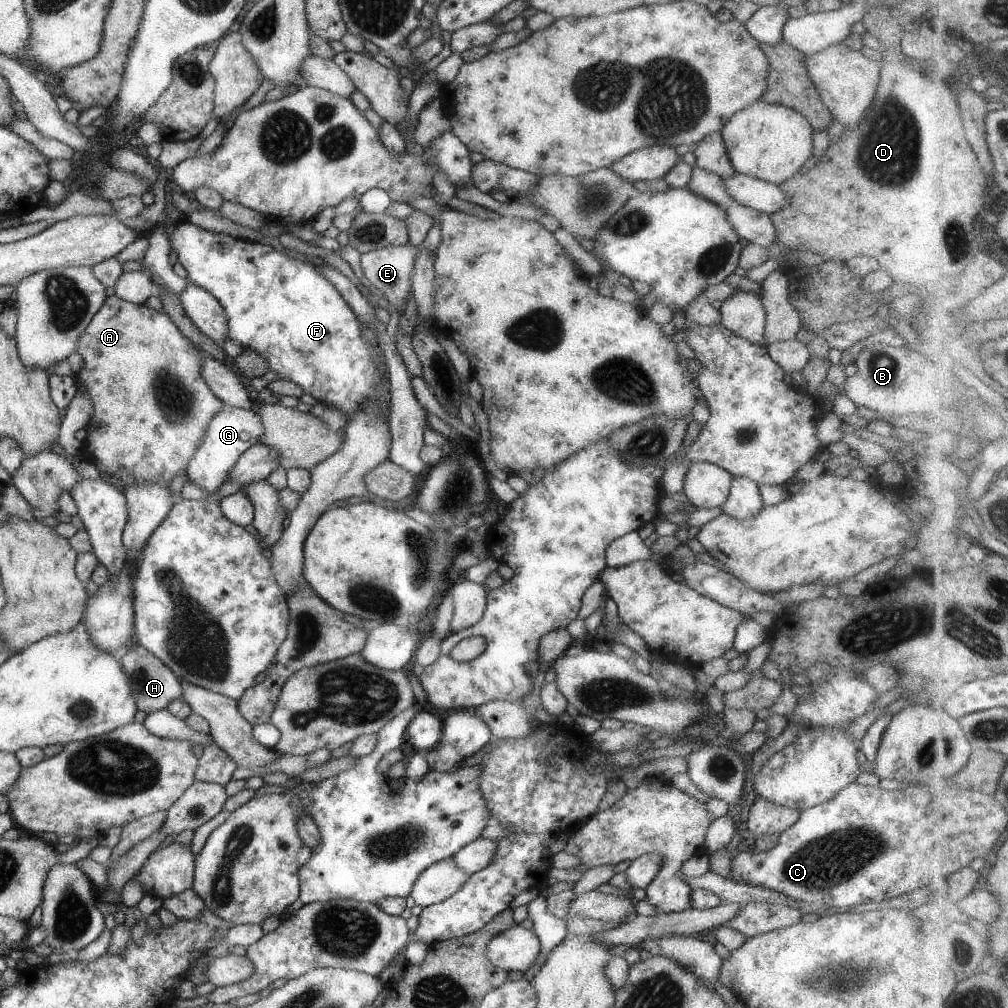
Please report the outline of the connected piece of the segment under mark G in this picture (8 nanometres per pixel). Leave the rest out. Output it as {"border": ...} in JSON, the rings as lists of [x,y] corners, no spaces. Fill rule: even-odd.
{"border":[[[224,404],[221,410],[208,422],[200,443],[187,465],[189,481],[213,495],[226,482],[227,473],[238,458],[262,437],[263,425],[259,415],[251,409],[240,409]]]}

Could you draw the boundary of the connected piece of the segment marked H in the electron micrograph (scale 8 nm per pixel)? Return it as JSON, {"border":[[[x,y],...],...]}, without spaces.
{"border":[[[132,645],[118,655],[122,671],[130,682],[131,694],[137,702],[137,708],[150,714],[152,712],[167,709],[173,701],[182,699],[180,680],[174,672],[161,662],[152,652],[139,645]]]}

